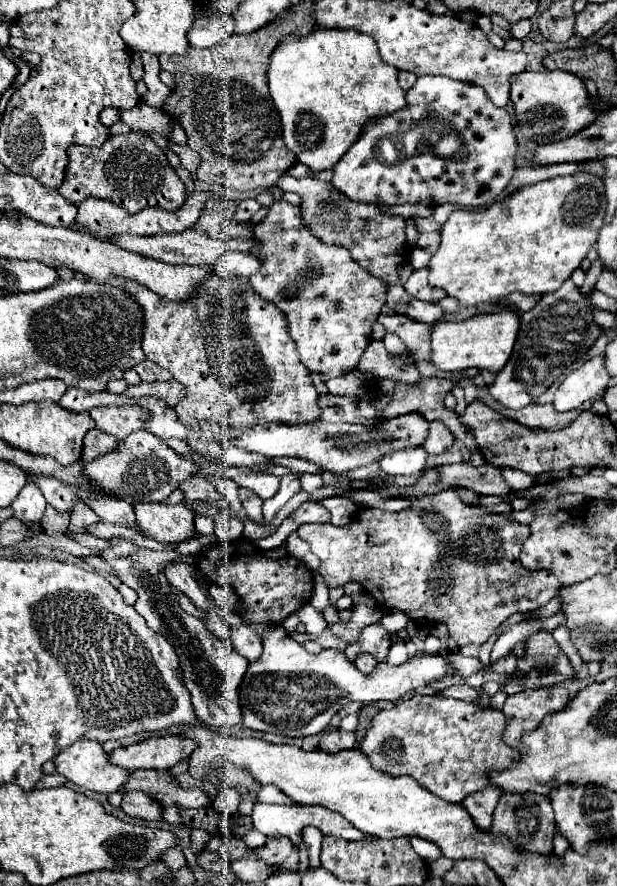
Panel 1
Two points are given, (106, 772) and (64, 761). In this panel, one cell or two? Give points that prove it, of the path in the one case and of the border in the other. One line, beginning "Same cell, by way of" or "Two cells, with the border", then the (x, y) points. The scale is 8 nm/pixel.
Same cell, by way of (90, 768), (69, 760)

